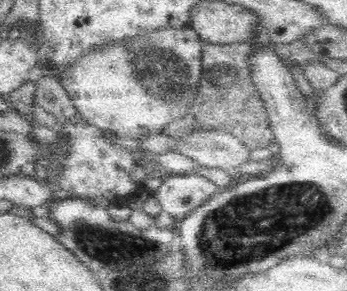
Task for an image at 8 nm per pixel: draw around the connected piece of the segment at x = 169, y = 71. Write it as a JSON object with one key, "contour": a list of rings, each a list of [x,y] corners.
{"contour":[[[168,28],[144,34],[130,45],[94,50],[83,55],[72,67],[66,68],[58,78],[74,102],[75,109],[90,125],[108,130],[118,138],[143,140],[148,136],[165,134],[163,131],[171,123],[183,120],[188,115],[203,78],[203,49],[204,43],[192,28]]]}

